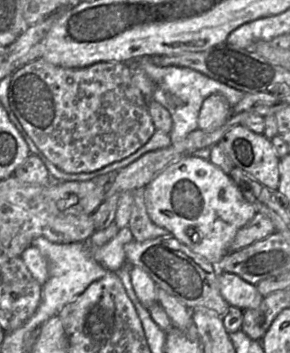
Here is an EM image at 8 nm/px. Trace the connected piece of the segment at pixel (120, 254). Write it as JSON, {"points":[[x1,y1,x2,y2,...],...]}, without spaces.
{"points":[[128,227,119,229,107,243,99,247,90,247,92,258,107,271,117,272,126,262,124,246,134,240]]}

